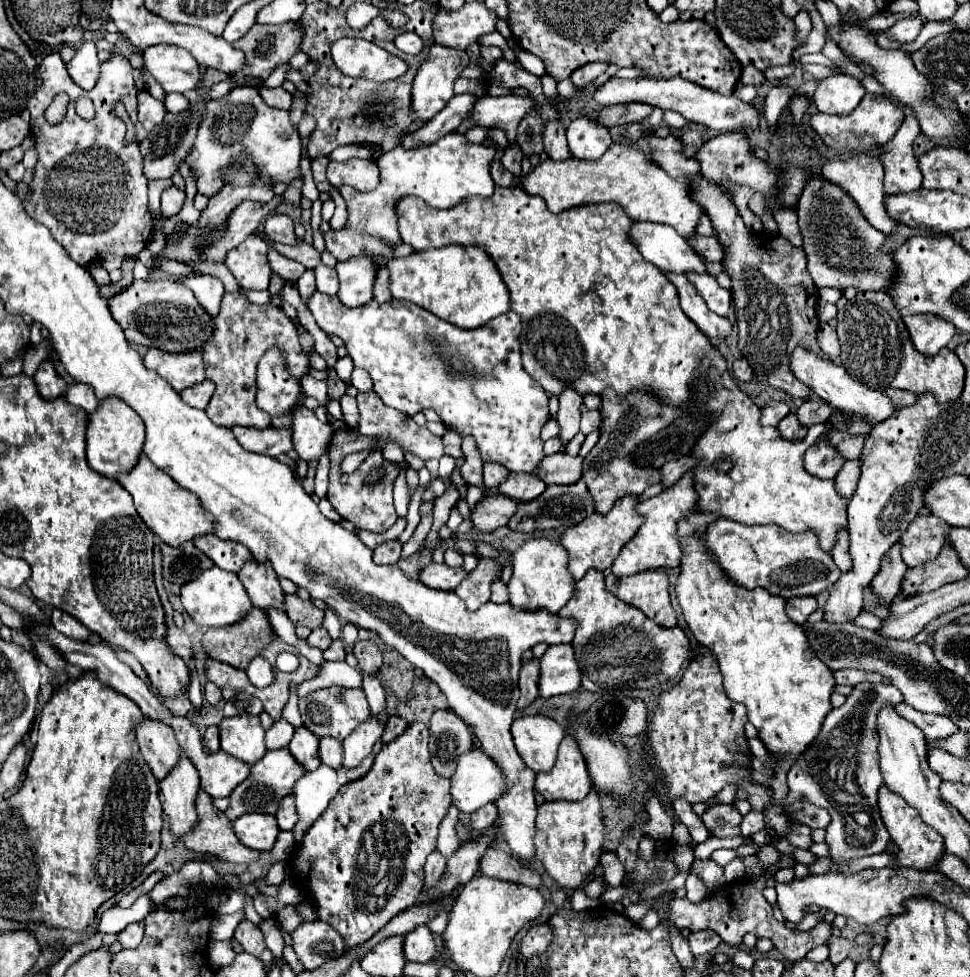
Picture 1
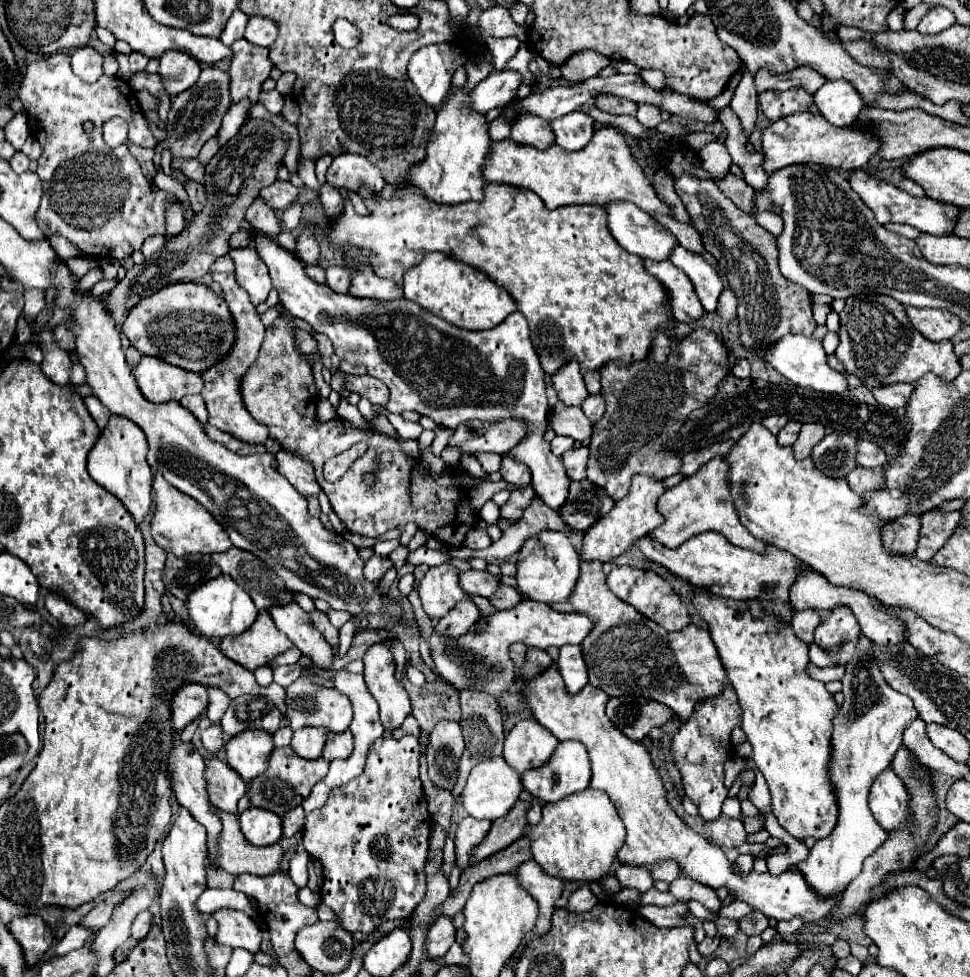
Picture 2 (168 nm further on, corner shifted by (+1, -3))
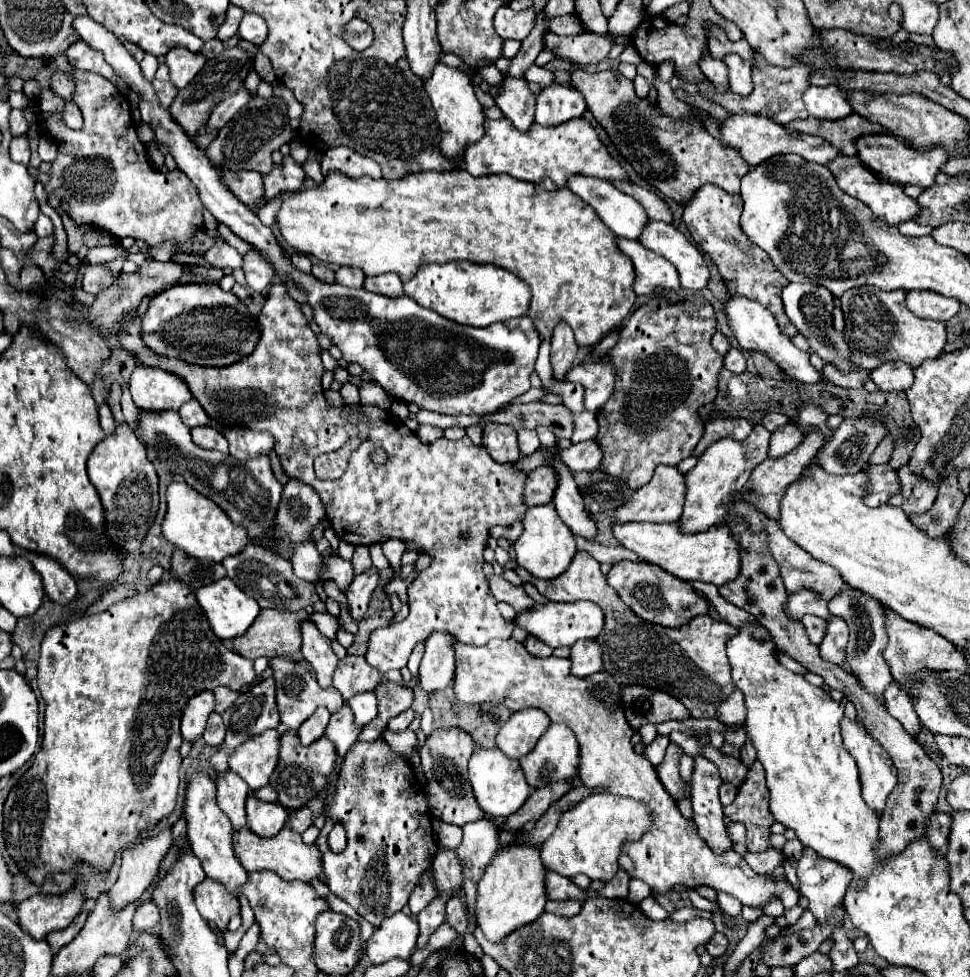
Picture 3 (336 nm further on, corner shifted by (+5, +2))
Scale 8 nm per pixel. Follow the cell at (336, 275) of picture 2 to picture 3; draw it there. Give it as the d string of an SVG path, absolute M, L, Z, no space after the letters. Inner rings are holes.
M339 268L335 272L337 284L343 284L347 288L363 288L365 282L365 272L361 272L361 268Z

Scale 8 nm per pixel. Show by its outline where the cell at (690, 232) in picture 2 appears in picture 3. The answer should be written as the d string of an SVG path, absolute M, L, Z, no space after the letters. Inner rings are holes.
M621 180L621 182L613 182L613 184L615 184L615 188L619 188L621 192L633 196L633 198L645 208L645 212L647 212L647 216L649 216L651 220L663 220L663 222L667 222L667 224L673 222L673 214L671 214L667 202L665 202L663 198L659 198L655 192L651 192L651 190L647 190L647 188L641 188L641 186L637 186L637 184L629 182L629 180Z

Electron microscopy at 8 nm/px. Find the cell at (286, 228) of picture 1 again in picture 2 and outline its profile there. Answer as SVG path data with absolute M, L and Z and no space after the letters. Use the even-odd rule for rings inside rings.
M255 199L255 201L253 201L253 205L247 209L245 219L247 219L247 223L249 223L255 231L265 233L267 237L277 237L279 231L281 231L279 221L277 221L273 209L267 207L263 199Z

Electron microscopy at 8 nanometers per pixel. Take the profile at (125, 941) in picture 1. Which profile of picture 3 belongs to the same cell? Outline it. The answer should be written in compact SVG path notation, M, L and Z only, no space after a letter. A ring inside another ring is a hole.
M145 902L137 908L135 912L135 918L133 918L133 928L137 932L145 932L145 930L151 930L159 924L159 912L157 912L157 906L153 902Z

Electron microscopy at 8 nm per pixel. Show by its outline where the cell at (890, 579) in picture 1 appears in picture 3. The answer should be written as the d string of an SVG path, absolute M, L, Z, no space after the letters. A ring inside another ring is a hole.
M901 466L897 474L901 480L901 494L891 498L889 504L903 508L907 516L927 512L937 496L937 484L929 484L929 480L913 476L913 472L909 472L909 466Z

